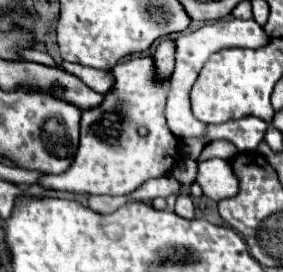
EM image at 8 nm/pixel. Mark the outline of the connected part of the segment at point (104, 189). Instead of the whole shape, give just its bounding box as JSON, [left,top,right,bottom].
[40,58,182,196]

